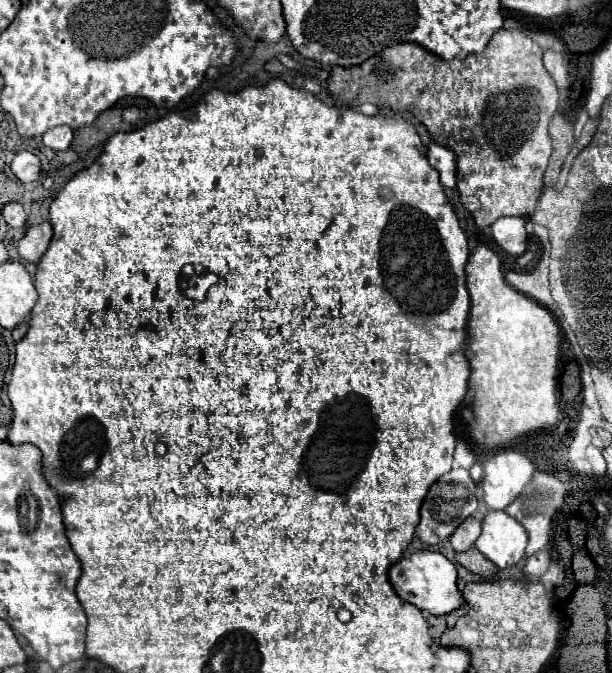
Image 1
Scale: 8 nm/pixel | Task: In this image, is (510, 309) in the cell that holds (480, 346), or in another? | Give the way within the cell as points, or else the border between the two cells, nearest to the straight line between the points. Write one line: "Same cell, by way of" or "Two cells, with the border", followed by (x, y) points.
Same cell, by way of (493, 318)

